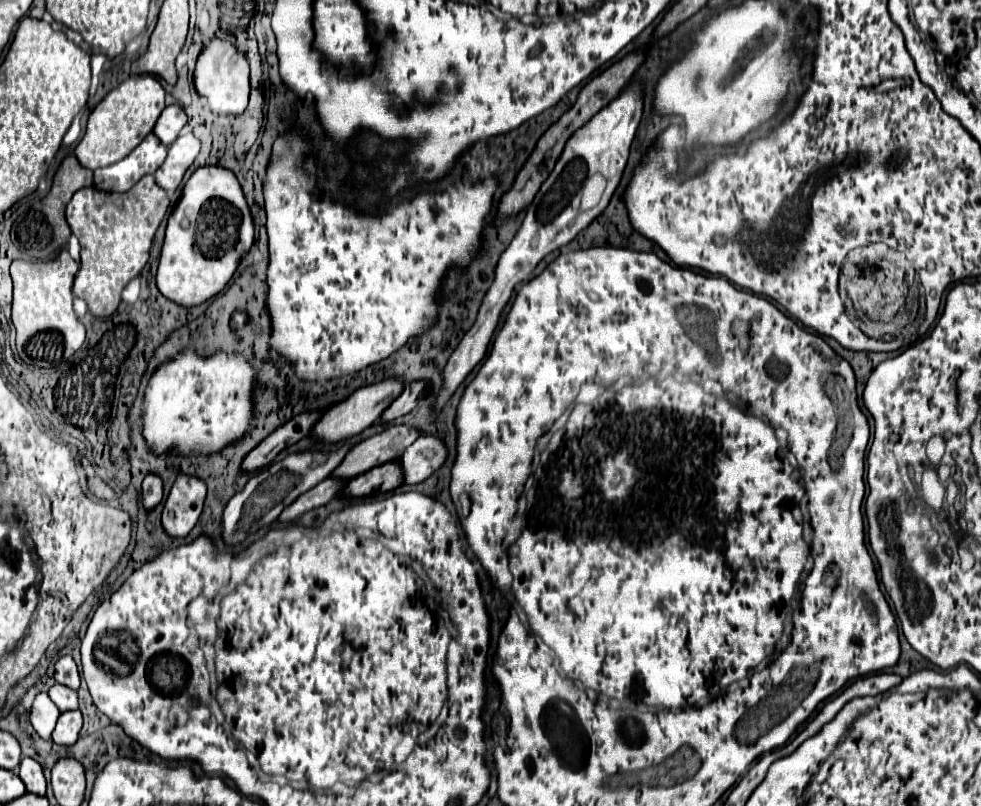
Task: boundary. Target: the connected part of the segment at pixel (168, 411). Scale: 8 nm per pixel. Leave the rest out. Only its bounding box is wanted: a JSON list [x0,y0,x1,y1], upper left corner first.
[144,352,254,454]

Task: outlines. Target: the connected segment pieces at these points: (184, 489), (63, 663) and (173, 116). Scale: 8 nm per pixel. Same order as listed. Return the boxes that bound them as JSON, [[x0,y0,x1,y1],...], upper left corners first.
[[162,472,206,538],[54,656,80,690],[154,104,186,146]]

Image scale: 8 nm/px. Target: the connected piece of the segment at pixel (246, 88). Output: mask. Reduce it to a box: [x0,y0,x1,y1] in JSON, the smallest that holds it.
[194,40,250,114]

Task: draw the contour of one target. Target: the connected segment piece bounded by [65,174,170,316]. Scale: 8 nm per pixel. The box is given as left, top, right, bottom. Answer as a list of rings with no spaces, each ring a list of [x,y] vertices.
[[[144,176],[128,192],[100,192],[96,188],[80,188],[65,209],[68,226],[80,240],[80,270],[74,280],[74,296],[86,300],[94,316],[110,316],[120,304],[124,286],[140,274],[148,262],[150,244],[158,230],[170,200],[156,186],[154,176]]]

